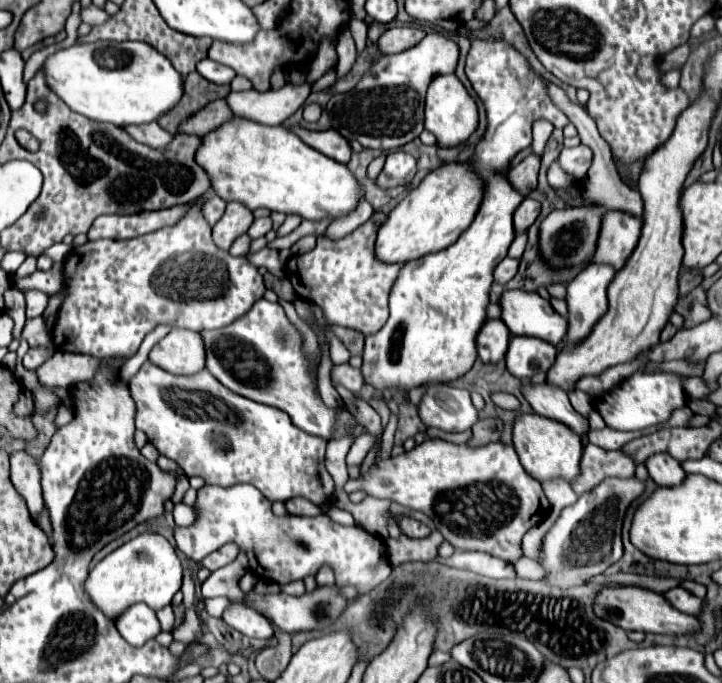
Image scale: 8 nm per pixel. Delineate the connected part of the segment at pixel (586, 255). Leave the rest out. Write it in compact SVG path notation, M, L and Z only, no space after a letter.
M577 206L577 208L567 208L567 210L553 210L541 222L541 234L539 234L541 256L555 268L589 262L597 246L601 216L603 216L603 208L597 208L597 206Z

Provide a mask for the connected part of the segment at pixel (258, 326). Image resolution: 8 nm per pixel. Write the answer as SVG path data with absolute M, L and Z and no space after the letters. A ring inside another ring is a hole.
M265 298L257 300L239 320L219 330L199 332L207 348L207 370L231 392L251 398L289 414L293 424L307 434L331 438L335 426L335 410L329 410L315 392L315 364L301 350L301 334L287 320L281 304Z

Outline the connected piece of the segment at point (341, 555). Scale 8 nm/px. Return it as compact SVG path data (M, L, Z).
M203 486L195 508L199 512L199 520L189 528L175 528L179 550L183 550L183 554L187 554L193 562L201 562L227 542L235 542L241 550L245 550L249 568L277 584L301 580L309 574L315 576L323 564L329 564L335 570L337 584L355 584L359 594L365 594L391 574L381 538L369 534L361 526L337 524L327 514L319 514L315 518L279 518L271 512L271 502L255 486Z

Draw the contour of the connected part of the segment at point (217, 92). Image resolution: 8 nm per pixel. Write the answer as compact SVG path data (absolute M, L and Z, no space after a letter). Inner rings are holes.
M191 72L183 80L183 100L179 100L179 104L175 108L171 108L171 112L167 112L167 116L161 116L157 120L157 124L161 128L167 128L167 132L171 132L175 136L177 126L185 118L189 118L191 114L201 110L207 102L217 100L217 98L225 98L229 92L231 92L231 88L227 84L219 86L219 84L205 80L201 74Z

